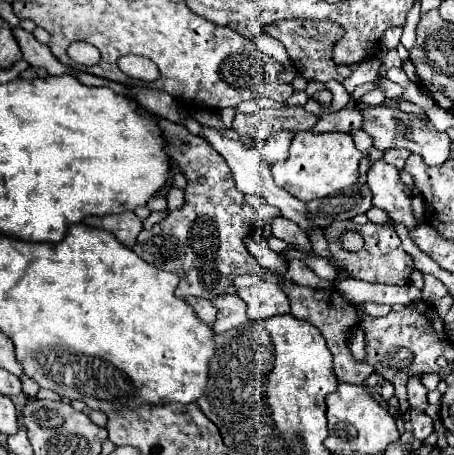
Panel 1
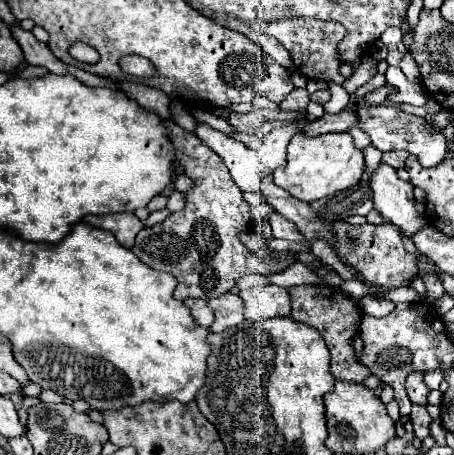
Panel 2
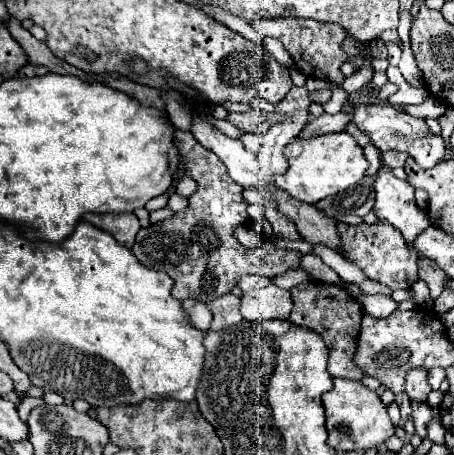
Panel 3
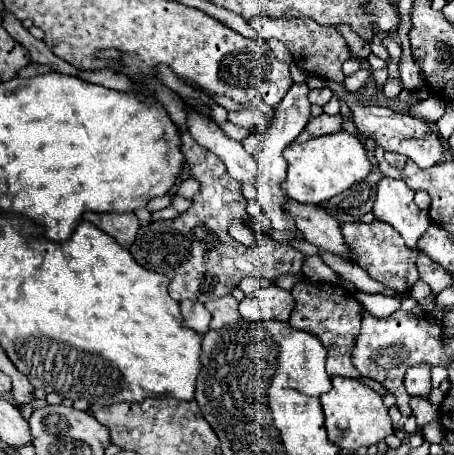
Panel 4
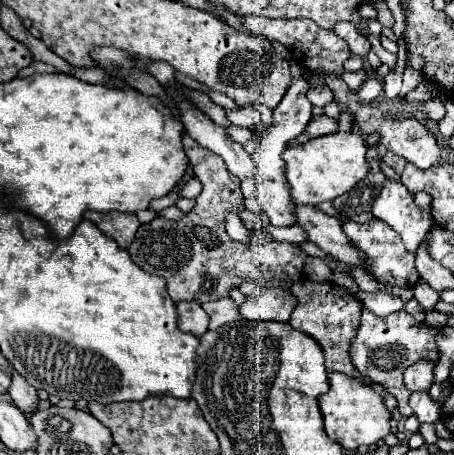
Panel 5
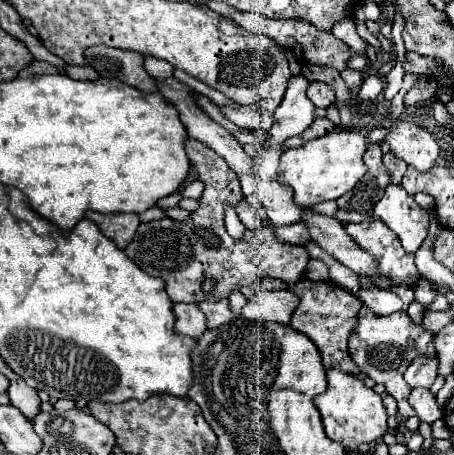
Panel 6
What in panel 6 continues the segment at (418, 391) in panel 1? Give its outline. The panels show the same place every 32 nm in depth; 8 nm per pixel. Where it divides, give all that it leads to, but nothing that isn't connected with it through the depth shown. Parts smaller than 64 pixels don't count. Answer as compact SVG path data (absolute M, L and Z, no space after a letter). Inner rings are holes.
M420 356L420 360L414 360L406 368L406 372L404 372L406 384L410 388L430 388L432 382L436 380L436 366L438 366L438 360Z

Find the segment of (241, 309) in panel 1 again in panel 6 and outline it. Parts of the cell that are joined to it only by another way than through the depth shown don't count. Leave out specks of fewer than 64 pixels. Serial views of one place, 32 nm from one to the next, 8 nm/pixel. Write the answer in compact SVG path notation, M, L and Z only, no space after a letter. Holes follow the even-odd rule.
M228 300L202 302L198 306L206 314L206 318L208 318L208 328L218 328L218 326L222 326L222 324L226 324L226 322L230 322L230 320L236 318Z

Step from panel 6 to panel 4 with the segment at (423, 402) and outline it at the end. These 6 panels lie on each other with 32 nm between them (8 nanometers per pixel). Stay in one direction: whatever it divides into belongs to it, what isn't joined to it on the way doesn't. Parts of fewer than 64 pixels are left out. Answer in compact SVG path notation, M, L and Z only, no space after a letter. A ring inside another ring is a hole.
M410 398L410 408L412 408L412 416L416 418L416 424L418 424L418 434L422 434L424 424L428 424L432 418L436 418L438 408L432 406L428 400L416 400L416 398Z

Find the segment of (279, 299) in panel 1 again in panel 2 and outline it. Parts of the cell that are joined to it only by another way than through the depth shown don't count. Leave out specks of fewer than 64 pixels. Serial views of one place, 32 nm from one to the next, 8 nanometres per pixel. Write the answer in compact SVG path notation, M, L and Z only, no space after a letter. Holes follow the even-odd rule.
M264 284L264 286L240 289L239 296L244 300L248 321L260 322L274 316L290 314L290 296L286 288Z

